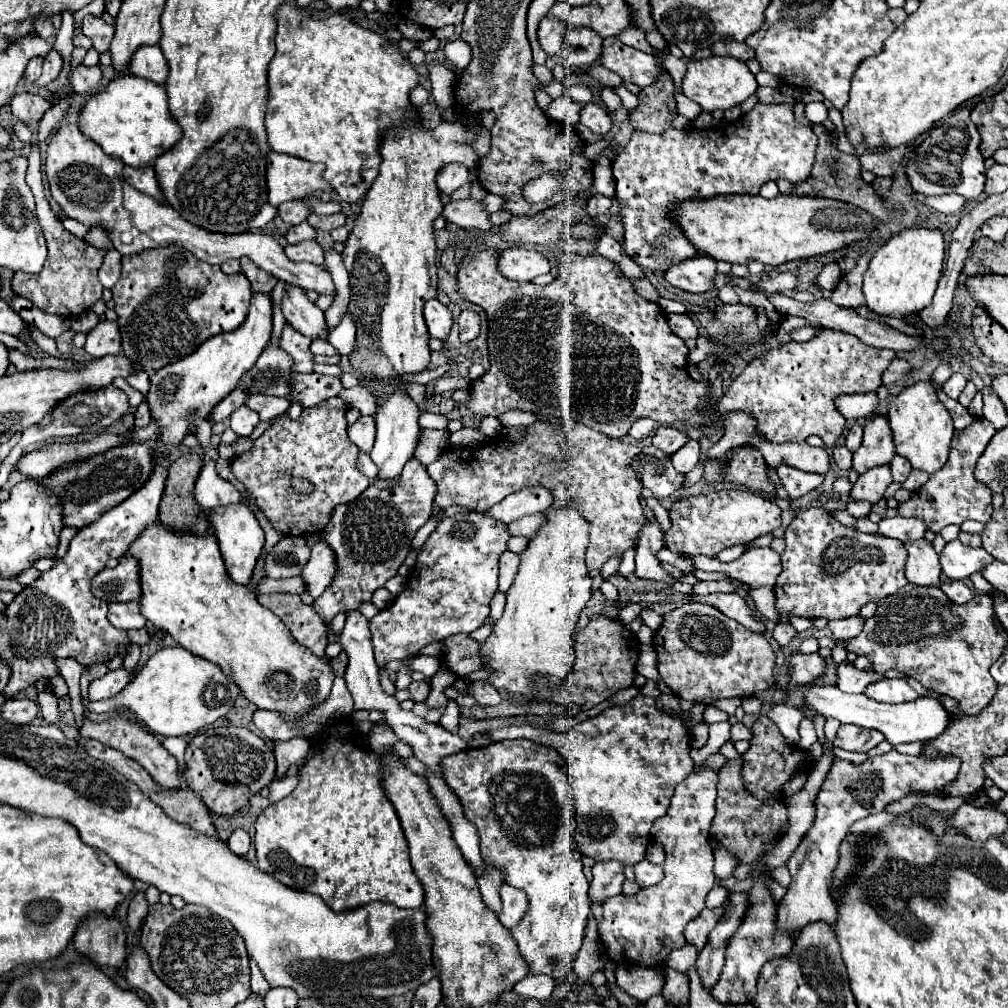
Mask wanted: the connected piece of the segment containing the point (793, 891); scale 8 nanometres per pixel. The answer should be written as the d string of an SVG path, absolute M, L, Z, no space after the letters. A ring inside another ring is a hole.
M890 750L888 754L868 758L858 766L848 760L836 758L814 802L816 820L802 838L792 858L788 860L792 884L788 886L786 896L778 902L780 928L788 928L788 932L794 932L794 928L806 926L816 920L834 924L838 912L830 898L830 886L832 886L832 874L838 866L838 848L844 836L848 834L850 826L856 820L882 812L888 804L908 794L940 796L942 788L956 780L958 770L960 770L958 756L936 756L936 758L904 756L896 750Z

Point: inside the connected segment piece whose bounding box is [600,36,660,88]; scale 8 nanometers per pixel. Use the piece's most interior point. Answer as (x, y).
(634, 66)

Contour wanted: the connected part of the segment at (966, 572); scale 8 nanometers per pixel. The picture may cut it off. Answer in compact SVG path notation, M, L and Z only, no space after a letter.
M960 540L948 542L940 554L942 572L950 580L970 578L972 574L980 572L990 562L994 562L994 556L988 554L984 548L968 548L960 544Z

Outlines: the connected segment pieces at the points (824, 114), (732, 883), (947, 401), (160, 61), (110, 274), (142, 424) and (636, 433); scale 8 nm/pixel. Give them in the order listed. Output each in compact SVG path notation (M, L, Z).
M822 102L806 104L804 114L806 114L806 118L808 118L810 122L814 122L814 124L820 124L820 122L824 122L824 120L828 118L828 110L826 110L826 106L824 106Z
M730 877L724 880L717 878L716 882L720 884L720 886L724 886L726 889L731 891L731 893L748 891L754 883L752 878L745 879L744 883L738 883L735 877Z
M938 390L938 400L948 408L948 412L950 412L950 416L952 416L952 420L954 420L954 428L956 430L964 430L968 424L972 424L972 414L958 402L958 400L952 400L952 398L948 398L942 390Z
M144 46L132 56L128 70L140 78L148 78L160 86L166 84L168 78L168 62L158 46Z
M114 248L106 252L106 256L104 256L104 264L102 264L100 272L98 272L100 282L102 282L104 288L112 288L112 286L118 282L118 278L120 278L120 268L122 268L120 258L122 258L122 256L120 256Z
M142 402L138 408L136 408L136 414L134 414L134 418L136 418L136 428L146 428L148 424L150 424L150 412L148 412L148 404L146 402Z
M640 418L640 420L636 420L634 424L632 424L632 428L630 428L630 436L632 438L636 438L636 440L644 440L644 438L648 438L652 432L654 432L654 426L656 426L656 422L654 420L650 420L650 418Z

